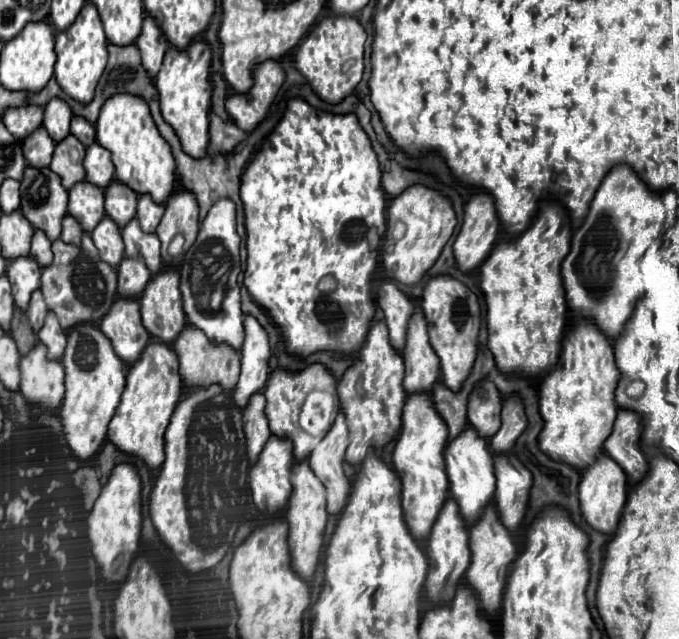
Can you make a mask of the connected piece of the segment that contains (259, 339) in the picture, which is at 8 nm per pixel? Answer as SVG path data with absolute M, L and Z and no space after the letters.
M245 318L245 342L241 348L241 376L233 392L235 404L243 410L255 392L261 392L269 378L269 340L263 326L253 318Z

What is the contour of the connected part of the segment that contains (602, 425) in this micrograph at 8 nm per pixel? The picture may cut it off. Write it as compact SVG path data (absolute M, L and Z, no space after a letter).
M575 322L567 330L563 352L559 364L553 372L549 372L539 384L539 406L545 426L539 434L539 448L557 462L563 462L571 468L585 470L589 468L605 450L603 444L613 430L613 422L617 418L617 404L615 404L615 388L619 384L619 370L615 366L615 354L611 340L591 322Z

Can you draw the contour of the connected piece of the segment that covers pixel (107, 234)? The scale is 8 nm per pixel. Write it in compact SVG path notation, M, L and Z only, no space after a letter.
M103 218L99 222L99 226L93 230L91 240L99 250L99 258L103 262L111 264L113 268L117 268L119 262L123 260L123 254L125 254L123 240L121 240L121 230L117 228L117 224L111 218Z

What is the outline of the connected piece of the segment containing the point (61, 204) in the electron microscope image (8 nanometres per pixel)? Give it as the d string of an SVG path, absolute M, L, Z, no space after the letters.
M27 166L21 180L21 214L33 228L43 230L53 242L61 236L61 220L67 216L67 190L49 168Z

